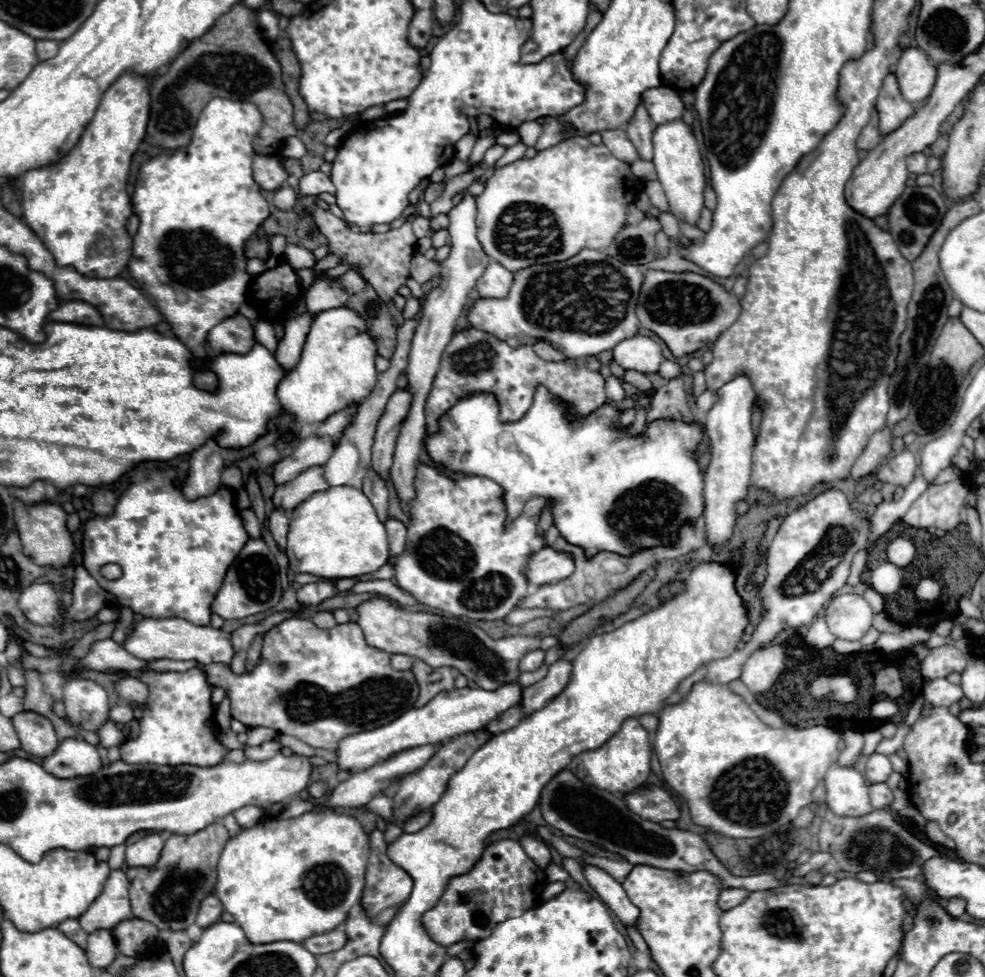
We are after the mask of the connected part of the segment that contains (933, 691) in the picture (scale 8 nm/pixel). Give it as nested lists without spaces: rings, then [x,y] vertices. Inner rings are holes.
[[[932,681],[928,687],[924,687],[924,697],[934,707],[950,707],[952,703],[960,701],[964,693],[958,685],[948,681]]]

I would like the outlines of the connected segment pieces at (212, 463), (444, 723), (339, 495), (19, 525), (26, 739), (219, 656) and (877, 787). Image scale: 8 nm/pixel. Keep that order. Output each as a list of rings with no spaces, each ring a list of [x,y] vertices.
[[[210,439],[190,455],[190,471],[182,489],[186,499],[212,495],[220,487],[220,471],[224,469],[222,447]]]
[[[506,683],[496,691],[484,691],[480,687],[442,691],[424,707],[412,707],[404,715],[400,715],[400,719],[394,719],[384,727],[344,737],[336,749],[336,765],[340,771],[356,773],[376,763],[382,763],[400,751],[420,747],[420,745],[438,745],[456,735],[480,731],[484,723],[492,723],[492,719],[498,719],[504,711],[516,707],[520,699],[522,699],[520,683]]]
[[[330,487],[326,491],[320,491],[300,503],[292,511],[292,521],[290,521],[290,533],[288,533],[288,547],[286,555],[290,559],[290,569],[292,571],[302,571],[302,573],[312,573],[316,577],[324,579],[342,579],[342,577],[360,577],[378,571],[390,557],[390,547],[388,547],[388,533],[384,523],[378,519],[378,513],[370,499],[354,487]]]
[[[14,499],[14,519],[16,529],[24,547],[24,555],[28,555],[38,565],[52,565],[52,567],[64,567],[74,553],[74,541],[66,529],[66,511],[56,503],[36,503],[28,507],[26,503],[20,503],[20,499]]]
[[[34,711],[16,713],[12,717],[12,725],[18,733],[20,747],[34,757],[48,757],[58,747],[52,723]]]
[[[142,619],[134,625],[132,635],[126,637],[124,649],[138,657],[138,659],[146,659],[146,661],[156,661],[156,659],[182,659],[182,661],[198,661],[202,665],[210,665],[210,663],[222,663],[222,665],[230,665],[236,651],[232,645],[232,635],[222,631],[222,629],[214,629],[214,627],[198,627],[192,625],[184,619]]]
[[[872,783],[868,787],[868,793],[874,809],[884,809],[892,803],[892,789],[888,789],[886,783]]]

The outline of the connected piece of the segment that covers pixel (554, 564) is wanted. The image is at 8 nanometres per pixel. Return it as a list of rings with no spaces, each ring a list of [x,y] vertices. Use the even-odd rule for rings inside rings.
[[[552,547],[540,549],[536,555],[532,555],[526,577],[532,585],[548,585],[566,579],[574,571],[574,557],[566,551],[556,551]]]

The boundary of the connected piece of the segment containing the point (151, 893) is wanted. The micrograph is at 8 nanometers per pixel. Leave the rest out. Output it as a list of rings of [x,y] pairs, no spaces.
[[[220,821],[194,835],[170,835],[154,867],[128,869],[132,915],[154,923],[162,931],[188,929],[196,919],[200,901],[216,887],[216,863],[228,839],[230,835]]]

